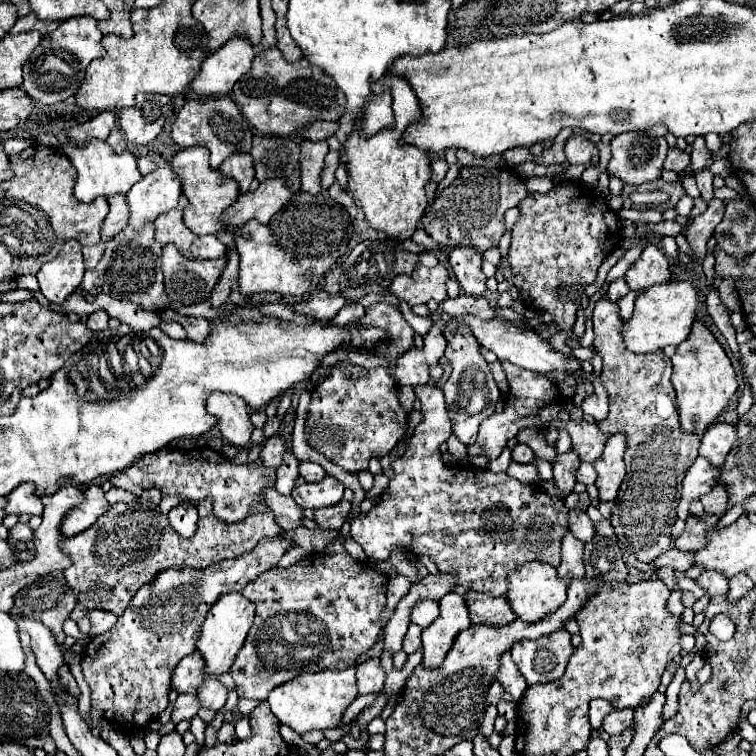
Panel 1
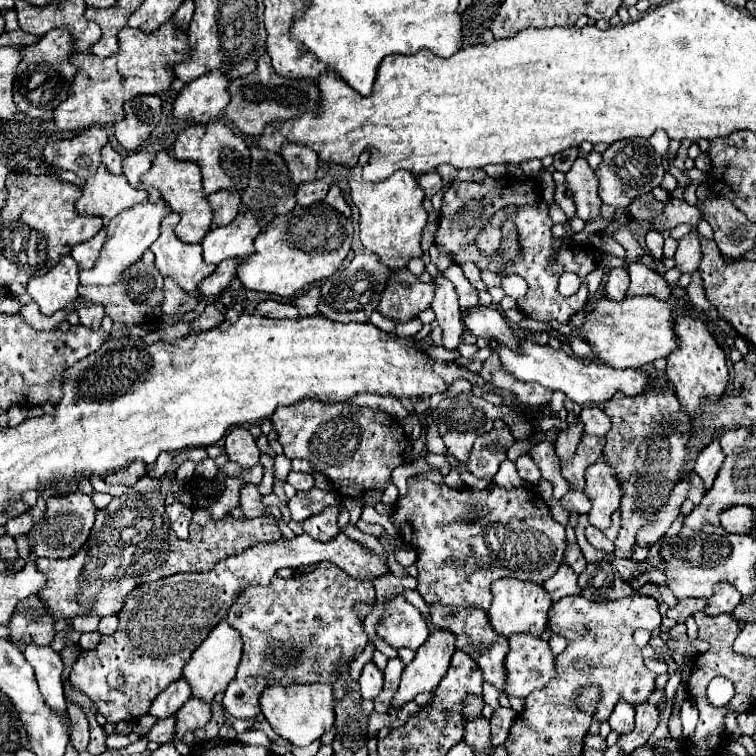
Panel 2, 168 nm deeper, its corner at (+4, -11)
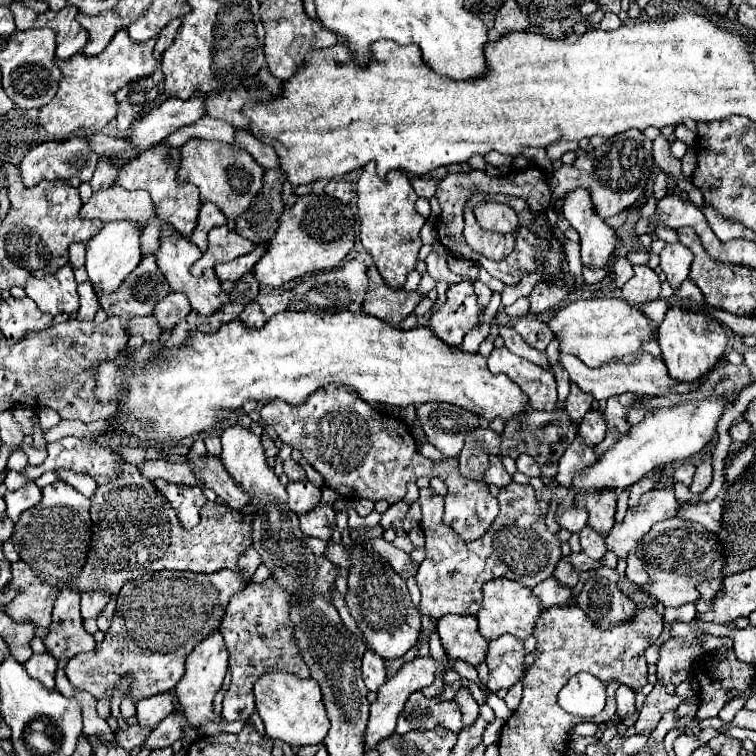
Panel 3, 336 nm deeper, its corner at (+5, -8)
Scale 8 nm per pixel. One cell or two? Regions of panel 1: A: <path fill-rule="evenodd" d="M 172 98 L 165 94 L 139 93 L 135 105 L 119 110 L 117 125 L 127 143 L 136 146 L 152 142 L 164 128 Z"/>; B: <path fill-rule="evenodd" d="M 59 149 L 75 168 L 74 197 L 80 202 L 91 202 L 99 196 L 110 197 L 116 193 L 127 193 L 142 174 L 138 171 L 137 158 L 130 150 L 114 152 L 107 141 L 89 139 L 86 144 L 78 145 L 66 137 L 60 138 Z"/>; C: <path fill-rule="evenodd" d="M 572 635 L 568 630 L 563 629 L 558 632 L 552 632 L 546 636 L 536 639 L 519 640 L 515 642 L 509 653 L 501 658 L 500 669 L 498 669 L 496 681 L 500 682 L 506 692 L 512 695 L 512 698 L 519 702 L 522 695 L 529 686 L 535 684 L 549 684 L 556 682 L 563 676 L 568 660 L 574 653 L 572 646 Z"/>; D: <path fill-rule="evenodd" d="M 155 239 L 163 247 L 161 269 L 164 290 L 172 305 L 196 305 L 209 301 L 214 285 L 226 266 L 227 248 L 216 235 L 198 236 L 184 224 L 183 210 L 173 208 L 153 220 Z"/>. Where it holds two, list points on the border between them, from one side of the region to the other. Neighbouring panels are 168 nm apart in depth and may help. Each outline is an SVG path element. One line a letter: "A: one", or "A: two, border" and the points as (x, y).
A: one
B: one
C: two, border (510, 652), (511, 659), (529, 684)
D: two, border (162, 246), (166, 243), (171, 243), (183, 255), (191, 258), (211, 259), (226, 255)

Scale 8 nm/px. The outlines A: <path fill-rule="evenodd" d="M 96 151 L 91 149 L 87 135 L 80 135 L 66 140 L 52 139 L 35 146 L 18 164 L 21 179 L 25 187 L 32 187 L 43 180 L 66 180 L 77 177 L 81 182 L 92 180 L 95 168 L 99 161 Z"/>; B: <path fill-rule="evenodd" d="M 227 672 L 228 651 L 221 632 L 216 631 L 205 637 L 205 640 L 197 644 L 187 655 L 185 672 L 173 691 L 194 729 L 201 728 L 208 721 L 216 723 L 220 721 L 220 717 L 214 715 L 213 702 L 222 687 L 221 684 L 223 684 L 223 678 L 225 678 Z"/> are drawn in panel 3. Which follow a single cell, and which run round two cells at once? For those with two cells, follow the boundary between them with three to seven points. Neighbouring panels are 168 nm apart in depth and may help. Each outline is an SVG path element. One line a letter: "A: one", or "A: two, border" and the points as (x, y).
A: one
B: one

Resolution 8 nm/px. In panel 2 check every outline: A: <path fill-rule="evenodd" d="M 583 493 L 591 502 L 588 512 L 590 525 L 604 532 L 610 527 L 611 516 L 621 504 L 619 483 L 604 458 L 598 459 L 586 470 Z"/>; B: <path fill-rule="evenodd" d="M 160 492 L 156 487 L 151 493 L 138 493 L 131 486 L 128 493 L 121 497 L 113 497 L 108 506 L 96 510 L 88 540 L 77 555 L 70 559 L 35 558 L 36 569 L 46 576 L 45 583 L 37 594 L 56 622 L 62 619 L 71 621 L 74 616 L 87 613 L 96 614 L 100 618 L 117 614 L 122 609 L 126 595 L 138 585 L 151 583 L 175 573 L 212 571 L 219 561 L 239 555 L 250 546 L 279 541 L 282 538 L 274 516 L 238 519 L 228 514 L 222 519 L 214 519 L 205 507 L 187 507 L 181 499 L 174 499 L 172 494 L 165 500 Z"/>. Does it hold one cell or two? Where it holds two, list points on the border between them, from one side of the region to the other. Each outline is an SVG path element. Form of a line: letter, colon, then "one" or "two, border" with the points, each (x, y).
A: one
B: two, border (165, 500), (165, 513), (171, 528), (182, 539), (188, 535), (194, 509)

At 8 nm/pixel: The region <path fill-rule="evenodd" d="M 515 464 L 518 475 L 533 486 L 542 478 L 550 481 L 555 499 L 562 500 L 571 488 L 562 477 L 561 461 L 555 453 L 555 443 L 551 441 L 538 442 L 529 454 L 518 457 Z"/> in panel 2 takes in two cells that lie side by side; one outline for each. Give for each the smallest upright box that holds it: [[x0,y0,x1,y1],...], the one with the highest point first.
[[529,441,570,500],[515,454,543,486]]

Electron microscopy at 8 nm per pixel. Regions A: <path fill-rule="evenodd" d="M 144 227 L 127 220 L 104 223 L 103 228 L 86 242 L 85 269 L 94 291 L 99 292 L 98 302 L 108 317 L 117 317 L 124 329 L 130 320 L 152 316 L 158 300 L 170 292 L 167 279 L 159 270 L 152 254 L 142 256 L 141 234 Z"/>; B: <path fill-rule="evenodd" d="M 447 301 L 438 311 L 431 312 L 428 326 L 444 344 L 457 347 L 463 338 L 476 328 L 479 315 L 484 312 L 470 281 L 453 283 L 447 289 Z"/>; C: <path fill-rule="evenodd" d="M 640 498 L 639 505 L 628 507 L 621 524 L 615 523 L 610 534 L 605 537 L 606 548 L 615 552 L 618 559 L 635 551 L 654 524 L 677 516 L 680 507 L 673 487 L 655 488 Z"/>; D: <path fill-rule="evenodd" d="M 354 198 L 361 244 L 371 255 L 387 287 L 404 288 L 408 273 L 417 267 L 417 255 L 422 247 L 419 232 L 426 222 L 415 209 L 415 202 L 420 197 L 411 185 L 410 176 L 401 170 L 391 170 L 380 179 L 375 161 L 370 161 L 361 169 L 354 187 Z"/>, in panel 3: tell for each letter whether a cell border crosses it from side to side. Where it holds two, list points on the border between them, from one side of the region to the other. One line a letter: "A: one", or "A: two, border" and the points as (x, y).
A: two, border (142, 256), (138, 264), (115, 290), (99, 292)
B: one
C: one
D: one

